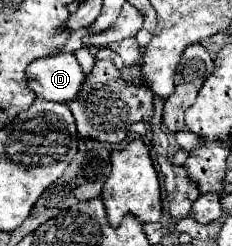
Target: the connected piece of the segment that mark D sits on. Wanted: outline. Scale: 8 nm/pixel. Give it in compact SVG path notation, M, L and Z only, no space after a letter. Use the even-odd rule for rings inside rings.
M55 54L31 62L27 80L39 98L51 102L73 102L85 82L85 72L75 54Z

